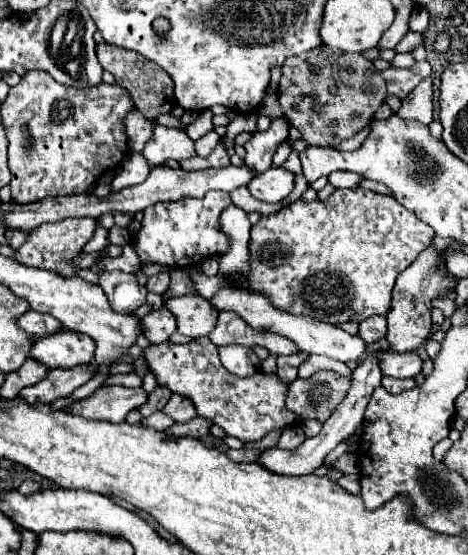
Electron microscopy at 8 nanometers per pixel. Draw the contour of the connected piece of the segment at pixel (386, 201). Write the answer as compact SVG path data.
M337 188L327 200L297 200L275 214L261 216L261 220L251 228L249 270L235 276L229 284L257 292L285 312L329 324L341 324L347 320L359 322L369 316L381 316L389 310L395 278L431 244L433 236L433 228L403 208L393 200L393 196L363 188Z

